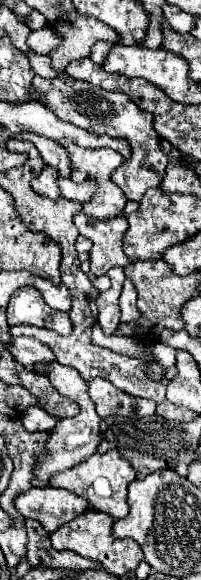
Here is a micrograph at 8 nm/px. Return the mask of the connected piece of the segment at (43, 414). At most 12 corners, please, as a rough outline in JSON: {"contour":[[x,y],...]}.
{"contour":[[40,406],[24,412],[22,424],[28,432],[44,432],[56,426]]}

